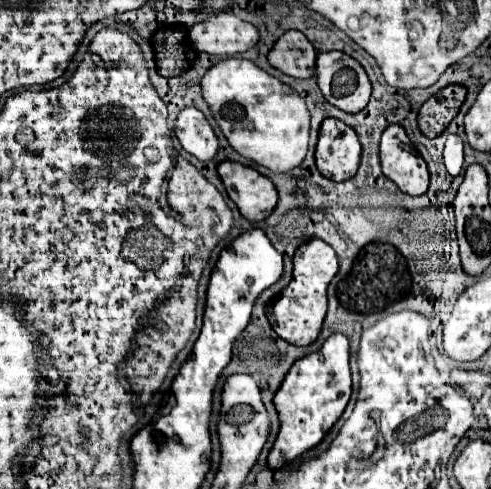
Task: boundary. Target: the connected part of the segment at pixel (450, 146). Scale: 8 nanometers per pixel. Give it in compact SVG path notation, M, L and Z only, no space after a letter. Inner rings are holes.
M450 134L444 146L444 166L450 176L458 176L462 170L464 152L462 152L462 140L456 134Z

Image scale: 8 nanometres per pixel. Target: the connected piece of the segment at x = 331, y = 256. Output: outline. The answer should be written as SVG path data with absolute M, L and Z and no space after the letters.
M318 238L302 244L296 250L292 282L266 308L266 316L268 316L274 332L280 338L284 338L286 342L290 342L294 346L308 346L318 338L326 310L328 310L326 290L328 290L330 280L338 274L338 268L340 268L340 264L338 264L338 256L336 256L334 248Z

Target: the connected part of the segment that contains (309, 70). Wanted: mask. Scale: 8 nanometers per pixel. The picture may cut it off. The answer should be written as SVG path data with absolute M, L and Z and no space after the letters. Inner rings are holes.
M288 30L276 40L268 62L288 76L312 78L316 72L316 50L302 32Z

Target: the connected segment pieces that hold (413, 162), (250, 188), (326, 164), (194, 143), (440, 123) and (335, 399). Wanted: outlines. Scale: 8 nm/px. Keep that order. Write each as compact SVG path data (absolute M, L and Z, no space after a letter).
M392 124L384 130L380 142L382 172L402 192L422 196L428 190L428 168L424 158L414 150L404 128Z
M230 160L218 166L218 174L228 196L234 200L244 218L250 222L260 222L274 212L278 204L278 192L270 178L262 176L254 168Z
M326 118L320 126L320 138L316 146L318 170L336 182L350 180L360 164L360 142L348 124L336 118Z
M184 108L176 118L176 136L186 152L198 160L212 160L218 152L218 138L198 108Z
M452 84L442 88L438 94L430 96L418 114L418 126L420 132L426 138L436 138L440 136L446 126L452 122L452 118L460 112L460 106L466 98L466 88Z
M332 334L318 352L312 352L294 364L292 372L288 372L284 378L280 392L276 392L274 404L280 414L280 432L268 454L268 466L272 470L280 470L304 452L318 446L326 432L342 416L350 400L350 392L350 342L344 334Z

